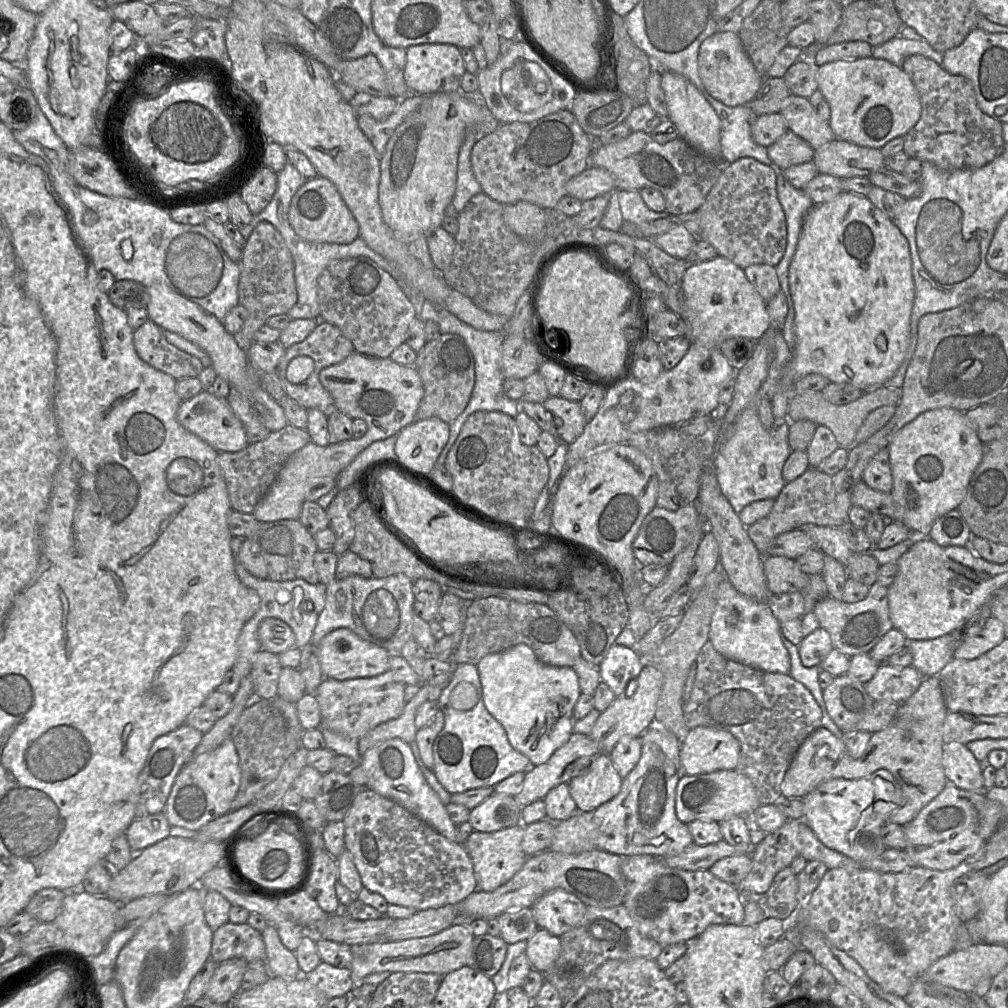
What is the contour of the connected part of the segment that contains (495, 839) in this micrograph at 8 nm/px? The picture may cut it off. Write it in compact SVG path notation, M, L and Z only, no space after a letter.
M523 824L492 832L472 831L462 844L472 861L477 890L491 892L509 881L521 869L528 857L522 849L523 835Z

